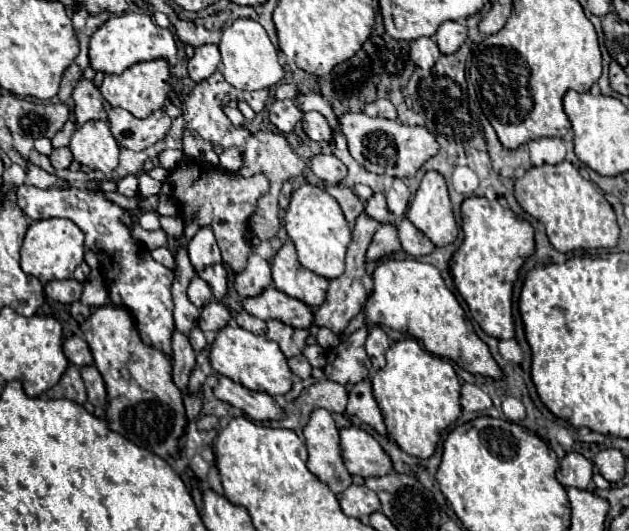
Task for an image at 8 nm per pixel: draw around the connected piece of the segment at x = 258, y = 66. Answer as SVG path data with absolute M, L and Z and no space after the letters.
M237 19L233 25L223 29L219 51L221 51L221 59L223 59L225 81L237 89L245 89L245 91L269 89L283 79L283 67L279 63L277 49L269 41L267 31L257 21Z

